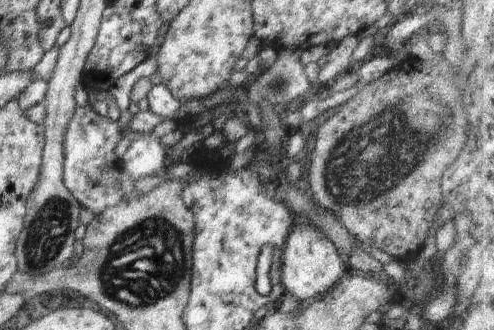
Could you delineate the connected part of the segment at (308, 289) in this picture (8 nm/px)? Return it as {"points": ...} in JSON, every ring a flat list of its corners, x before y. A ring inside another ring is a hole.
{"points":[[301,220,288,233,280,269,281,283,285,291,292,293,303,305,325,295,348,270,342,253,313,225]]}

